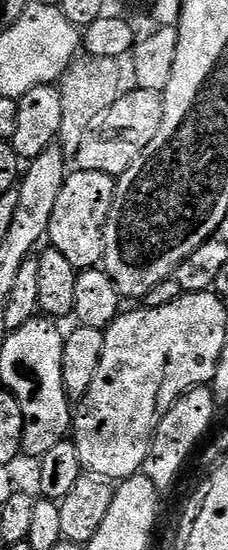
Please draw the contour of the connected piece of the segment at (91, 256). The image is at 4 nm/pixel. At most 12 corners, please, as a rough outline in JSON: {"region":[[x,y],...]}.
{"region":[[65,176],[46,237],[78,271],[104,260],[116,181]]}

